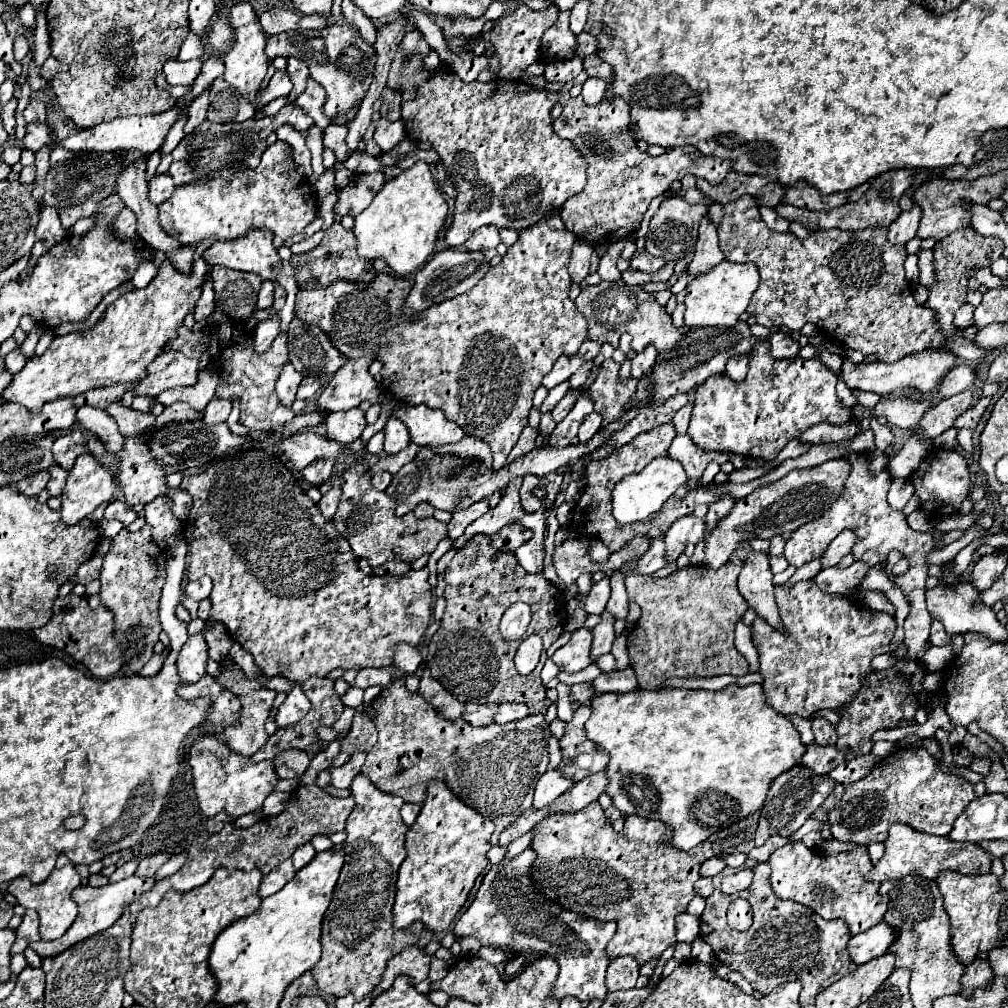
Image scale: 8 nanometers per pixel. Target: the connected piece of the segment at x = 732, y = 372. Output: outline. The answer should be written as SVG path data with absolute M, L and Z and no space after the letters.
M733 356L733 358L727 362L725 374L727 374L731 380L741 382L741 380L745 380L745 376L747 376L747 368L749 368L749 358L747 358L747 356Z

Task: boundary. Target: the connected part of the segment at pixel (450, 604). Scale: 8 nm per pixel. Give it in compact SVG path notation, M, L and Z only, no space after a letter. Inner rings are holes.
M477 534L467 542L449 562L443 572L445 578L445 616L441 628L429 642L427 666L431 676L457 700L475 704L503 704L523 702L529 708L545 700L545 686L539 678L539 668L521 676L515 672L513 656L517 642L507 642L499 636L497 618L513 602L527 602L531 606L533 632L539 636L559 636L565 626L565 606L561 590L547 582L543 574L529 574L517 566L511 552L497 552L489 536Z

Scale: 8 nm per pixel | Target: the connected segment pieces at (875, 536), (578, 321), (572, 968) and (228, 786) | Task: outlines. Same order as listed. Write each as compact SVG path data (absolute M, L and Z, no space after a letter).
M847 452L845 458L851 460L853 468L849 478L845 480L845 488L843 494L837 498L837 502L833 504L833 508L829 512L825 512L823 516L808 522L807 524L797 528L791 538L785 544L785 558L789 564L793 564L795 568L803 566L805 562L819 558L829 542L847 526L857 528L857 544L853 546L851 554L855 556L855 560L863 560L869 566L877 566L877 564L885 564L885 558L889 554L889 550L899 550L903 556L907 556L911 560L911 568L909 572L905 572L903 576L899 576L895 580L895 584L903 590L903 594L907 596L909 604L911 604L911 614L905 620L905 658L907 660L917 660L917 654L925 648L925 642L929 638L929 626L933 622L933 618L929 616L927 608L925 608L925 580L927 580L927 568L929 562L925 560L925 552L933 550L937 546L937 540L931 532L915 532L907 526L905 514L893 510L887 504L887 490L891 484L891 474L885 468L883 472L879 472L877 476L869 474L869 454L857 454L857 452Z
M559 216L545 218L535 226L521 230L519 240L507 250L501 264L491 266L485 278L467 294L435 304L411 318L403 318L401 308L413 282L383 272L377 274L373 282L335 280L329 288L311 280L297 292L295 316L305 324L321 328L347 360L363 358L375 350L377 360L383 364L381 386L391 398L411 406L427 404L431 408L441 408L445 418L457 422L467 436L481 438L489 444L493 468L499 470L527 426L533 408L533 392L539 388L543 376L553 368L561 354L575 354L587 338L585 318L569 300L571 278L567 266L575 240L577 236L565 228Z
M525 848L519 856L503 858L499 864L491 866L483 876L483 882L469 904L469 908L457 920L453 934L459 938L475 938L483 946L495 946L511 956L547 956L559 964L559 974L551 996L561 1000L565 996L575 996L579 1000L605 998L605 970L611 962L607 956L607 944L617 932L615 922L599 922L595 918L581 916L551 902L539 892L531 880L531 870L535 866L537 852Z
M203 736L191 746L189 764L193 770L193 784L199 808L205 816L215 816L221 810L225 810L233 818L255 812L263 806L265 798L275 790L279 780L273 762L253 764L247 756L229 752L229 748L223 744L215 744L213 736Z

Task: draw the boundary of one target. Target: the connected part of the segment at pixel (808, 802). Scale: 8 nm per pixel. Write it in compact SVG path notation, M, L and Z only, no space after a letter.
M795 766L789 772L783 772L781 776L777 776L771 782L767 798L765 798L763 808L761 808L759 826L755 832L755 844L761 846L773 834L791 836L819 808L819 804L833 792L833 788L835 788L835 780L831 776L815 774L813 770L809 770L805 766Z

